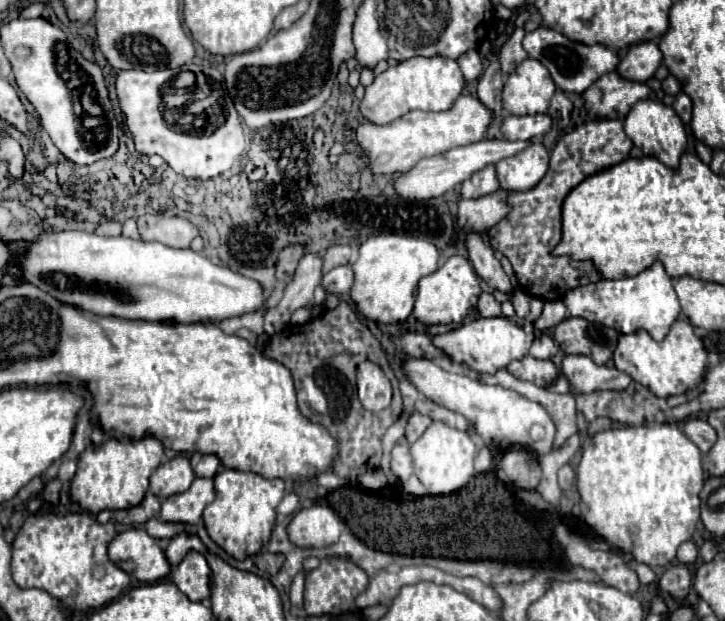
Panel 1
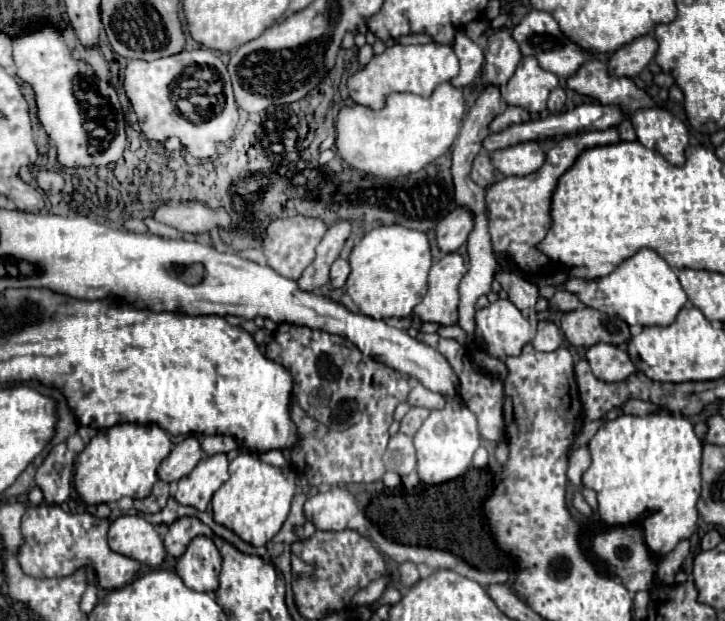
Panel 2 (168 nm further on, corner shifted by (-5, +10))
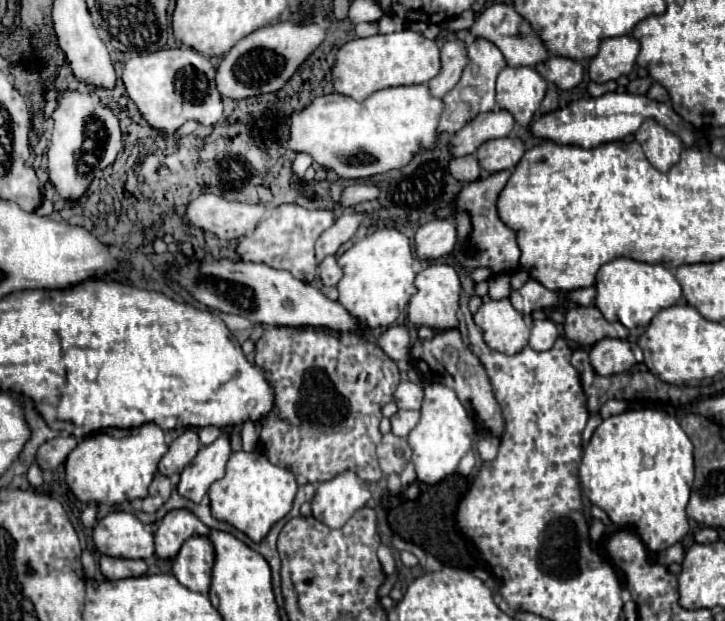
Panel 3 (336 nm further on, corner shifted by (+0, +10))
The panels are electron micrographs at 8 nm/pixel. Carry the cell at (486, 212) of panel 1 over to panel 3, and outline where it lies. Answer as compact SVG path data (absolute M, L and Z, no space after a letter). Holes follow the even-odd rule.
M435 218L423 224L415 234L415 252L421 260L437 260L453 252L457 244L457 226L451 218Z

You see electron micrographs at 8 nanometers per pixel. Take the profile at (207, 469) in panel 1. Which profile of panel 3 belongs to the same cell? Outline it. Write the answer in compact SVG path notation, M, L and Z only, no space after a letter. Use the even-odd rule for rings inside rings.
M207 426L207 428L201 428L201 430L199 430L199 440L201 440L201 444L203 444L203 446L207 446L207 444L215 442L221 434L223 434L223 430L221 430L221 428Z

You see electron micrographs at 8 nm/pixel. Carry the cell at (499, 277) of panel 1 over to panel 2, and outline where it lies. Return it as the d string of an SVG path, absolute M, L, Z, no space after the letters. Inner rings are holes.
M500 272L500 274L496 274L496 280L502 284L508 298L512 300L512 304L518 310L534 308L536 300L540 298L540 288L536 284L526 282L524 278L520 278L514 272Z

